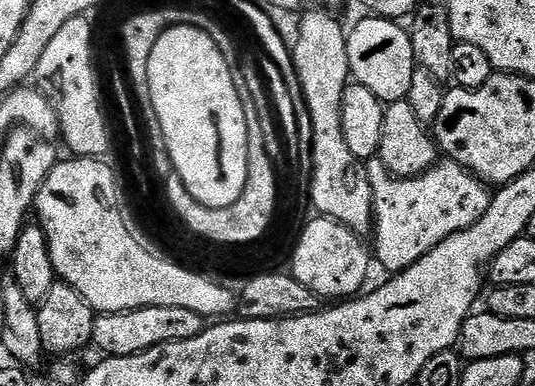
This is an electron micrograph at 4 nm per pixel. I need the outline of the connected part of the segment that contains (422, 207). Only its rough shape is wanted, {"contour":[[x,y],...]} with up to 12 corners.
{"contour":[[378,157],[373,255],[412,267],[481,221],[492,188],[446,157],[407,179]]}

